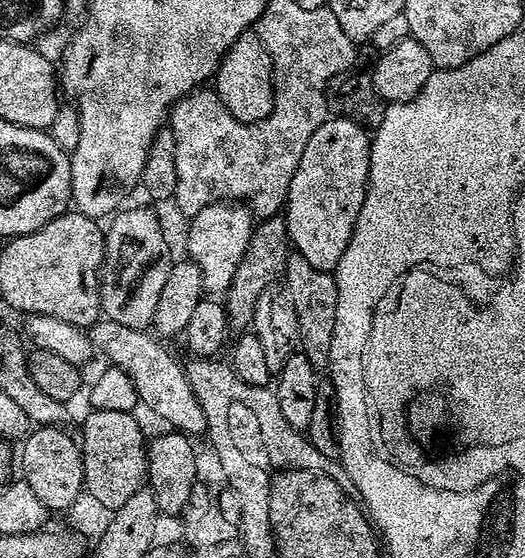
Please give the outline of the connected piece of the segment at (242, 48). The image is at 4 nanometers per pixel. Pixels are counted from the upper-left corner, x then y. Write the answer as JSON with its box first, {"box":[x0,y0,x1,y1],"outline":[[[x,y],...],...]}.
{"box":[213,32,275,123],"outline":[[[254,32],[242,33],[239,39],[227,48],[226,53],[219,60],[219,68],[215,70],[213,88],[219,101],[241,123],[257,123],[271,114],[271,108],[275,102],[275,84],[271,81],[271,60]]]}

